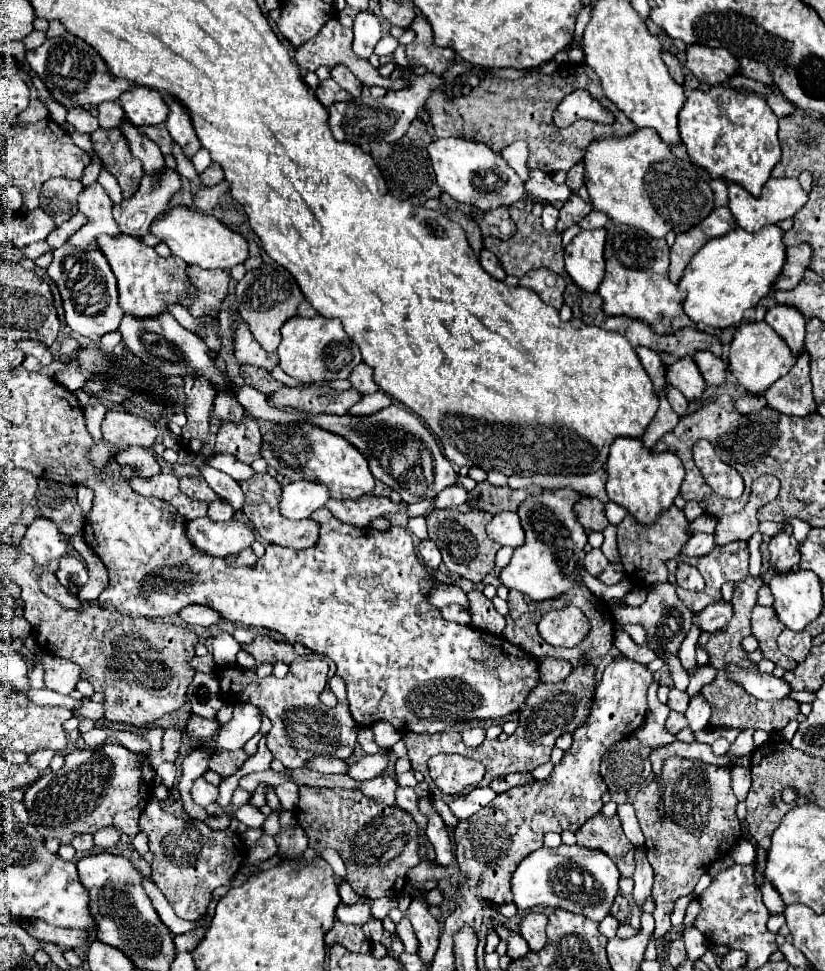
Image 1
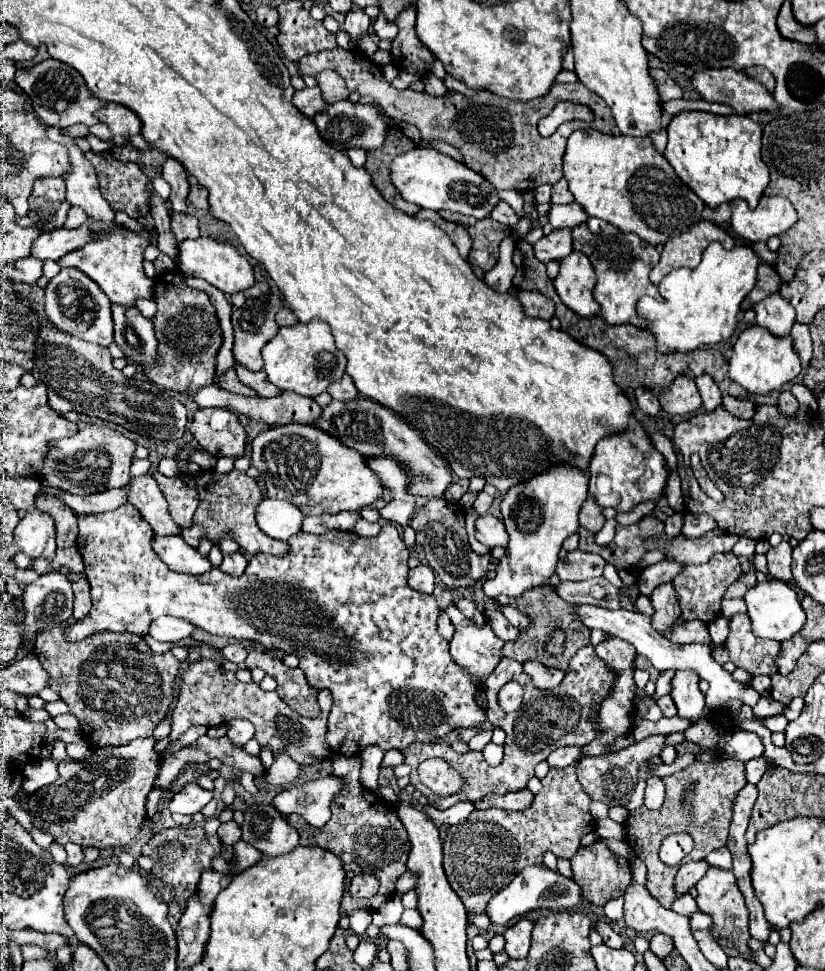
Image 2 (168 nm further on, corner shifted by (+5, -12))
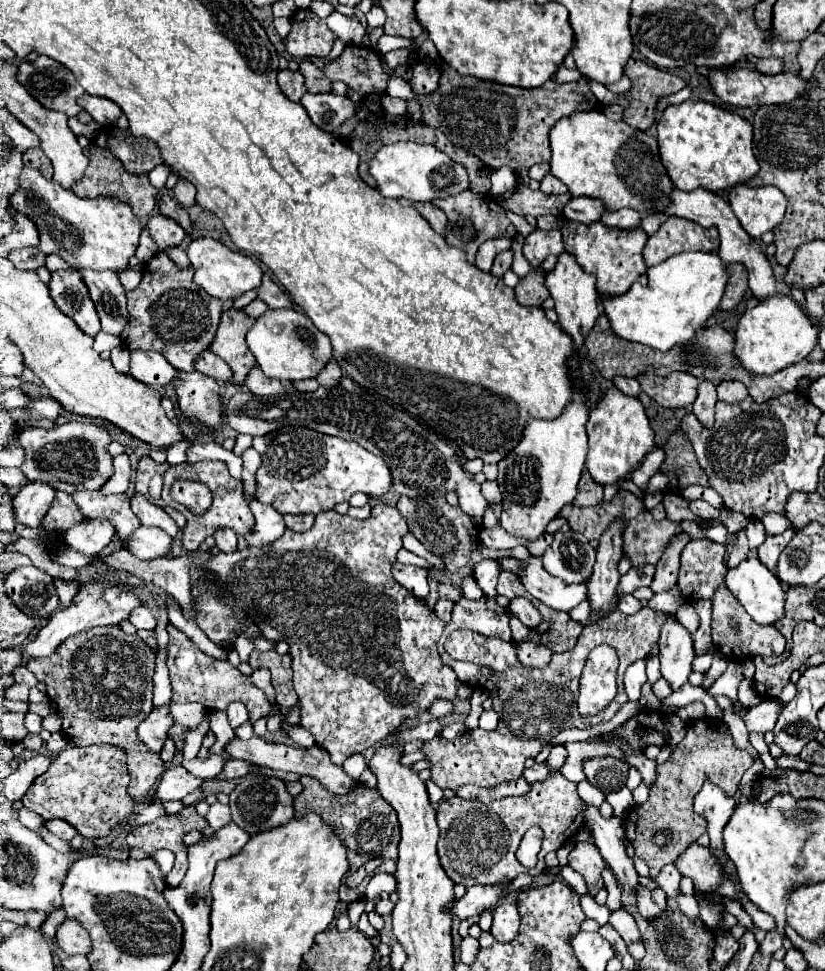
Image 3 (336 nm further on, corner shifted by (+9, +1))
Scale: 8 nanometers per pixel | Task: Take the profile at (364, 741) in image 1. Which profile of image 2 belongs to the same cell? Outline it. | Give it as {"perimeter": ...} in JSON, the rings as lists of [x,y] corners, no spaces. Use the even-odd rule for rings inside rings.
{"perimeter":[[[332,756],[332,770],[334,776],[338,776],[344,782],[344,788],[334,796],[330,810],[332,818],[326,822],[324,828],[312,828],[302,816],[290,814],[288,822],[294,824],[294,828],[300,834],[302,846],[320,846],[324,850],[334,852],[346,870],[348,878],[354,878],[356,874],[374,874],[380,880],[378,894],[364,902],[362,908],[378,908],[384,900],[388,900],[394,894],[396,880],[406,872],[406,860],[410,852],[410,840],[406,834],[406,828],[402,828],[402,822],[392,808],[390,802],[380,798],[374,792],[368,792],[360,786],[360,760],[358,758],[346,758],[346,756]]]}

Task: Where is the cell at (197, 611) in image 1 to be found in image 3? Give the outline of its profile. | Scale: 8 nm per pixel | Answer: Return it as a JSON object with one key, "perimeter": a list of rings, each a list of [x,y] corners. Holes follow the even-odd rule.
{"perimeter":[[[138,607],[132,615],[130,615],[130,623],[134,623],[138,629],[156,629],[158,621],[156,621],[156,615],[152,609],[148,607]]]}

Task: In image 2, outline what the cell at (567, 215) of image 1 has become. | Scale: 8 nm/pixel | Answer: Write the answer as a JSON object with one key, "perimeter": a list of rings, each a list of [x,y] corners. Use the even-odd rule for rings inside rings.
{"perimeter":[[[554,230],[552,234],[544,236],[540,242],[534,244],[534,256],[540,262],[550,262],[550,260],[562,260],[572,252],[572,236],[570,230]]]}

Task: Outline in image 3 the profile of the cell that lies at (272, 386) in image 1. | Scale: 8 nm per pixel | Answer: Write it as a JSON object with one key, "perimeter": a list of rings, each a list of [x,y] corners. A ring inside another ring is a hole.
{"perimeter":[[[204,351],[204,355],[200,355],[196,359],[196,365],[194,365],[200,373],[216,379],[216,381],[224,381],[224,383],[230,383],[232,379],[232,371],[230,367],[226,365],[224,359],[220,359],[218,355],[214,355],[212,351]]]}

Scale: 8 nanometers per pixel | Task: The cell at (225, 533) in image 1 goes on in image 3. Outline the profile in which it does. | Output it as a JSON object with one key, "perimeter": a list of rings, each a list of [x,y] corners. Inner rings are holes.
{"perimeter":[[[140,527],[130,539],[130,553],[140,559],[162,559],[174,549],[174,539],[160,527]]]}

